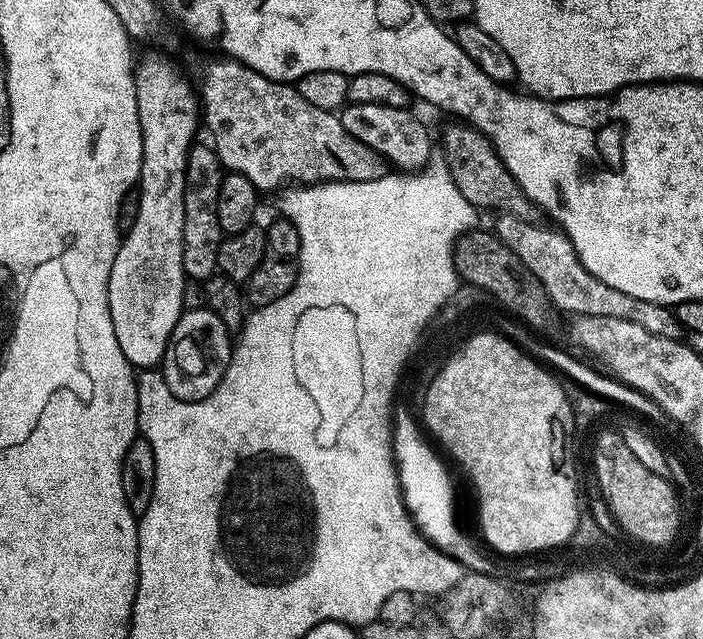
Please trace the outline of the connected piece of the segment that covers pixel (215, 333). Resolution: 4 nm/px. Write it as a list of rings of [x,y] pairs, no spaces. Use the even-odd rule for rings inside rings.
[[[207,306],[189,308],[181,315],[164,351],[162,371],[166,386],[178,400],[205,400],[224,377],[234,347],[230,329]]]

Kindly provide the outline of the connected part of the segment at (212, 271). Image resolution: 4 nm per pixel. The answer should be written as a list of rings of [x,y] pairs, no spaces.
[[[197,143],[188,152],[184,195],[184,245],[182,246],[182,266],[185,277],[188,280],[201,282],[217,275],[218,246],[226,235],[218,226],[218,189],[222,186],[226,169],[216,157],[215,147],[205,144]]]

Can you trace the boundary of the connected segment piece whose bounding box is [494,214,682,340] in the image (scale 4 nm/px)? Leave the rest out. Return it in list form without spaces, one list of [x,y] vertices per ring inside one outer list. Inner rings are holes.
[[[501,215],[494,227],[494,235],[502,243],[514,250],[518,258],[542,282],[548,299],[557,309],[560,308],[572,316],[601,316],[602,318],[626,318],[626,322],[634,322],[634,326],[642,326],[642,330],[650,330],[650,334],[665,336],[671,340],[681,335],[682,329],[677,322],[671,307],[642,302],[642,298],[630,298],[630,294],[622,294],[622,290],[614,290],[614,286],[606,286],[578,258],[574,246],[567,236],[555,227],[539,228],[539,223],[523,220],[517,216]]]

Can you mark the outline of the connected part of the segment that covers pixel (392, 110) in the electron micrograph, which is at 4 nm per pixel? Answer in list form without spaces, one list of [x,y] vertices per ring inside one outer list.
[[[374,102],[345,103],[339,109],[338,115],[342,126],[358,142],[366,142],[370,150],[374,150],[379,156],[384,157],[393,169],[404,174],[413,174],[422,168],[427,168],[433,159],[432,136],[428,128],[408,108],[395,108],[394,106],[382,106]]]

